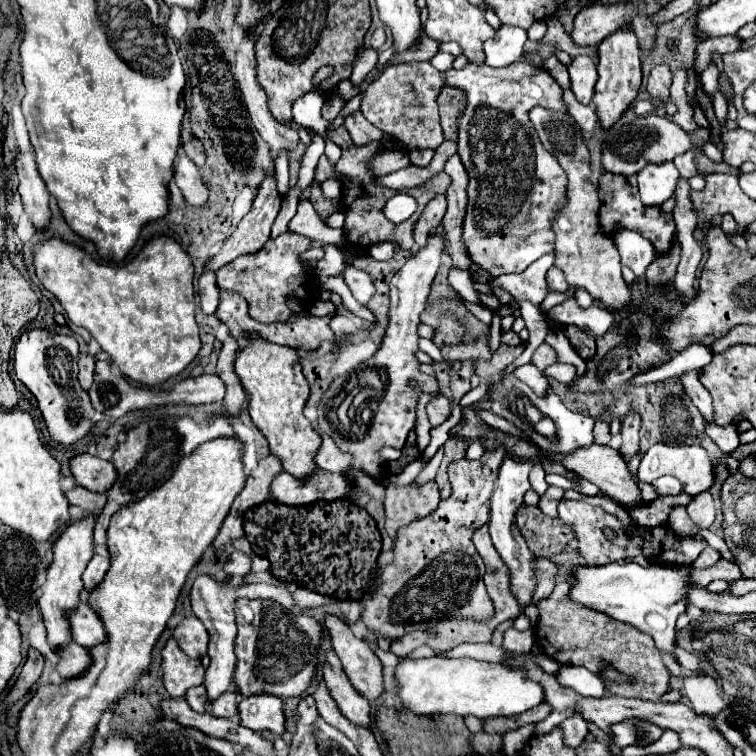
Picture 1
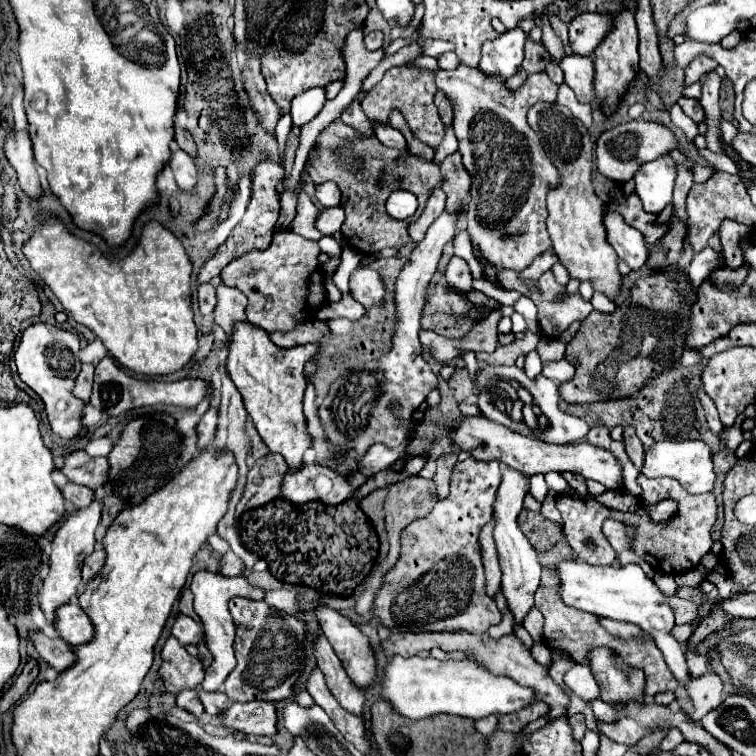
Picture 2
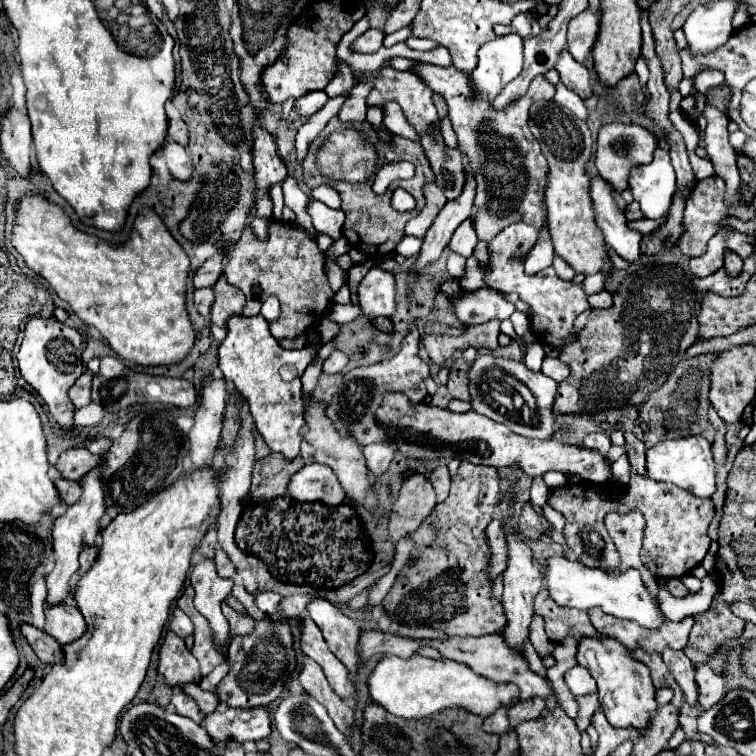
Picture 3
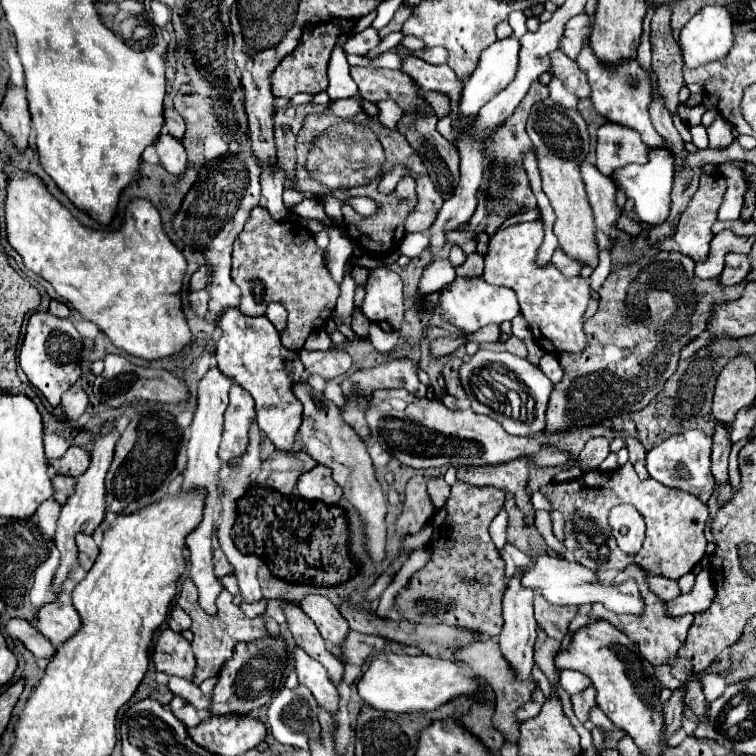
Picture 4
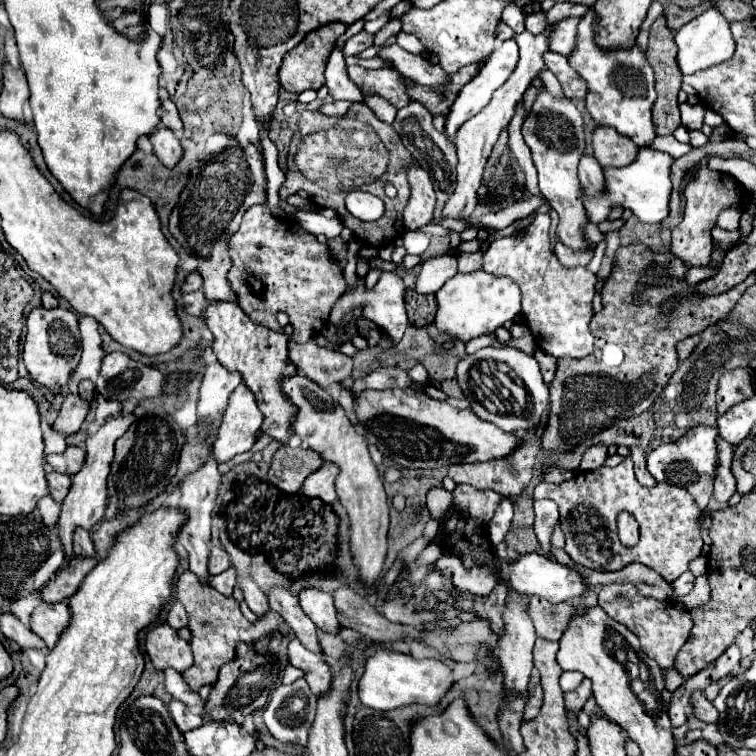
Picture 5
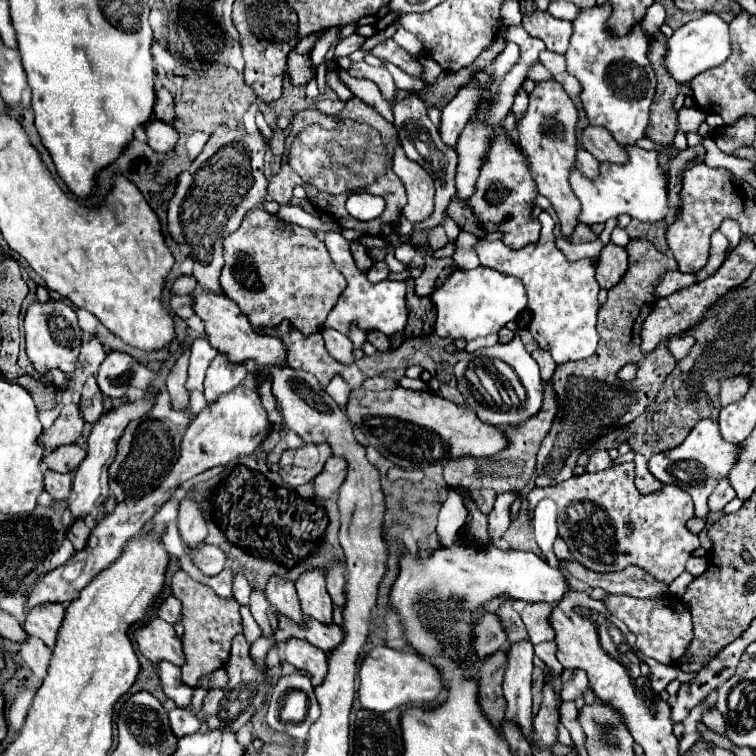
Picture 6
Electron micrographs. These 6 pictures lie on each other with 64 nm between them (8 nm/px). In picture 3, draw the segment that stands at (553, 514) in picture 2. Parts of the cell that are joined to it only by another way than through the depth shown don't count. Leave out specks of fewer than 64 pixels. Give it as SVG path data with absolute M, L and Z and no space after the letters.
M548 504L542 508L544 510L544 518L554 526L556 532L562 532L564 530L564 516L560 516L560 512L556 512L554 508L550 508Z

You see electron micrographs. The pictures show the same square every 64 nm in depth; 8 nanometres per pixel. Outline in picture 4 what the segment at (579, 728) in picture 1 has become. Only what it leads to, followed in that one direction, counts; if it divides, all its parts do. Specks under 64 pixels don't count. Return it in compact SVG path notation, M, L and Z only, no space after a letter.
M588 686L584 692L574 694L570 700L572 700L572 710L574 710L576 718L580 722L586 722L588 720L588 712L596 706L596 690L592 686Z

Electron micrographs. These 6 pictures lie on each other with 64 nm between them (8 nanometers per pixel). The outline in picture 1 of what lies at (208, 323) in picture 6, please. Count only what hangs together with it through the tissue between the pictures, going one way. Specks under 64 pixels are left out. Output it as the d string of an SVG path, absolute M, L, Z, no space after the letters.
M246 334L246 344L238 348L234 358L234 372L248 394L250 418L268 440L270 452L282 460L284 470L292 476L310 476L318 468L314 464L314 454L320 446L320 436L314 432L310 420L302 414L310 388L302 374L300 352L290 346L272 344L262 336Z

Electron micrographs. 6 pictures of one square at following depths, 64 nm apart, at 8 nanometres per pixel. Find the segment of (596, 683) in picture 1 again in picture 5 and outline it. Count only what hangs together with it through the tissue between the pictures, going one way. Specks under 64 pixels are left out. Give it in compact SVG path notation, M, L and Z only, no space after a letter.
M562 672L560 676L560 688L566 692L566 690L574 690L576 684L582 682L582 674L580 672Z

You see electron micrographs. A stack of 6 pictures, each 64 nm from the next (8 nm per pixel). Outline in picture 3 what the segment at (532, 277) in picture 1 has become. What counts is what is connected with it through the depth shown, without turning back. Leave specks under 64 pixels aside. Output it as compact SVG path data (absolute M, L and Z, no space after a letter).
M548 220L544 222L544 226L540 228L540 238L538 238L538 244L532 248L532 252L528 254L526 258L526 272L528 274L536 274L544 268L548 268L552 264L552 258L554 258L554 248L552 248L552 238L550 238L550 232L548 232Z

